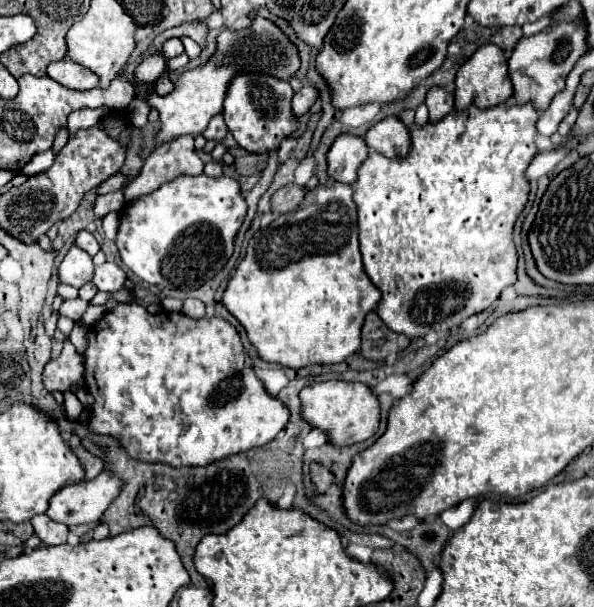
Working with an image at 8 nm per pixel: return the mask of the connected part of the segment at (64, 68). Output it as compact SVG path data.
M72 60L52 62L48 66L48 76L72 90L92 90L98 86L98 76L94 72L90 72L88 68L74 64Z

